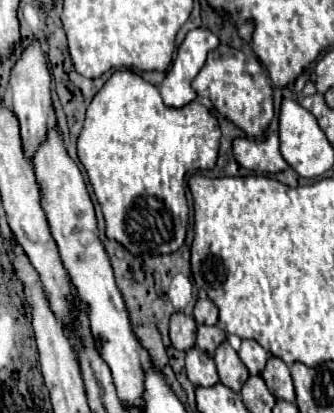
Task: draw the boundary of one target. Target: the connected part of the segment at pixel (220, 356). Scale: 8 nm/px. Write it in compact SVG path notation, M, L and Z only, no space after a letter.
M225 341L217 347L215 351L215 363L217 363L217 371L219 371L219 379L225 387L233 389L235 393L241 391L241 387L245 385L245 381L249 379L249 371L243 365L243 361L239 359L237 351Z

